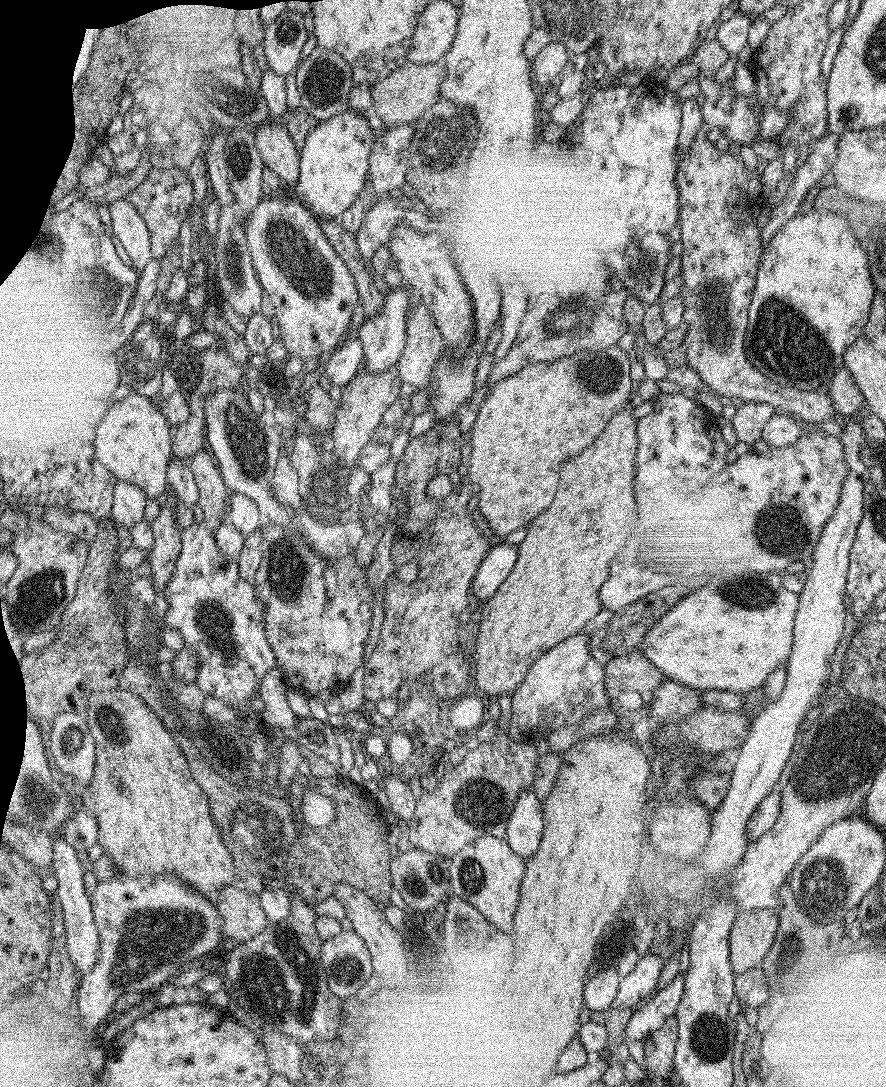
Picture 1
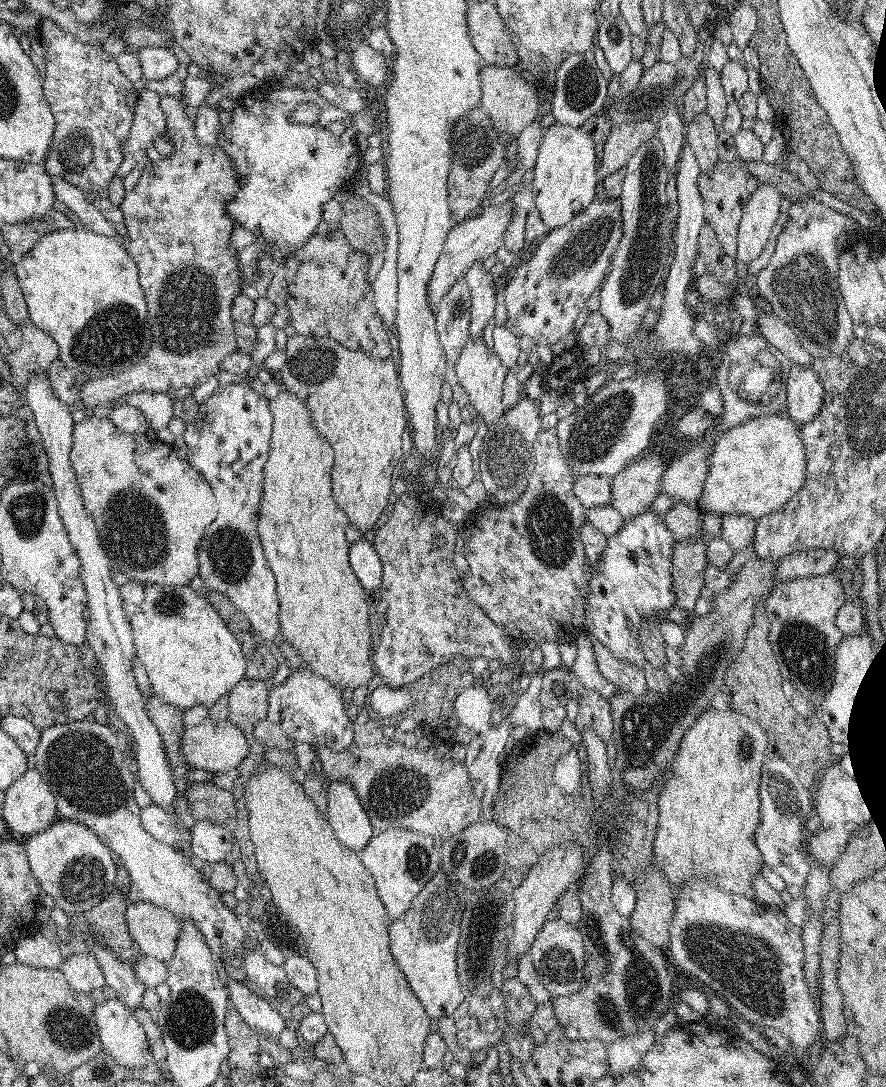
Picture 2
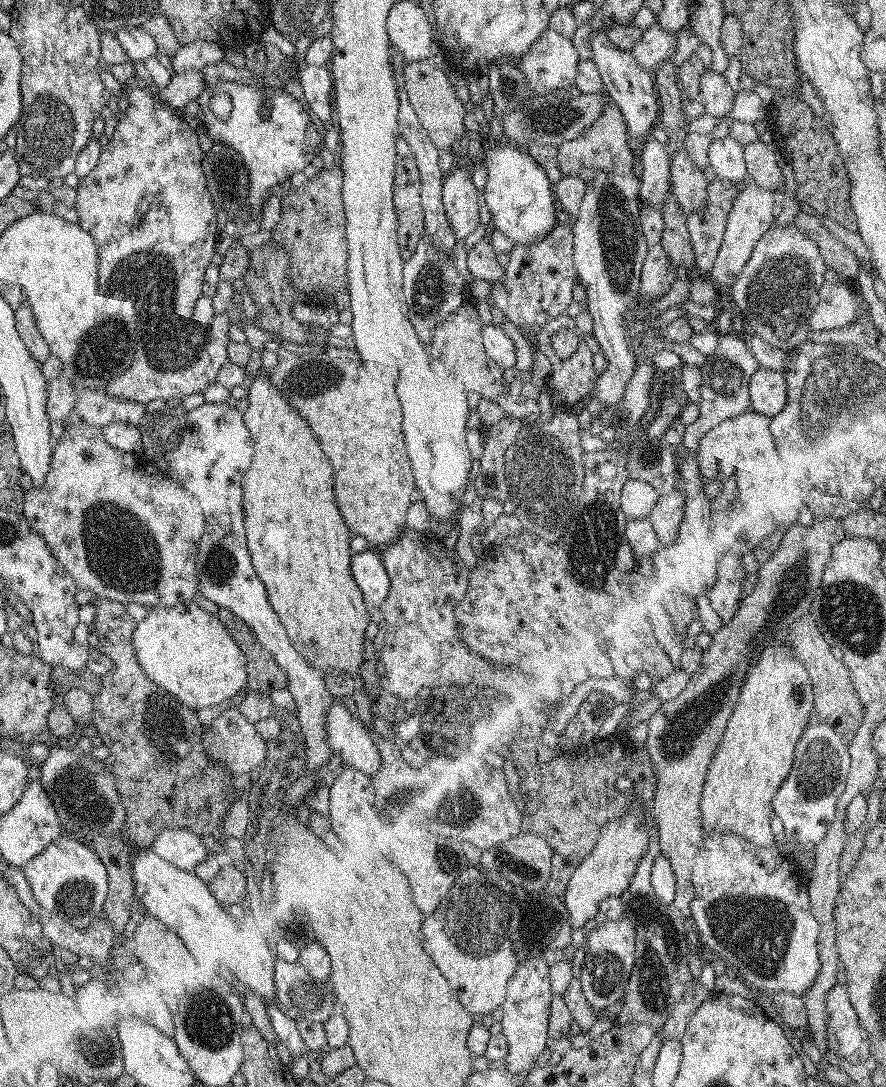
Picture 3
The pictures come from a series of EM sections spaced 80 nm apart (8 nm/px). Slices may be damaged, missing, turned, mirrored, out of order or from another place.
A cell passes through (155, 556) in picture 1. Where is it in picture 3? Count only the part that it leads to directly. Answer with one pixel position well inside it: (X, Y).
(725, 597)

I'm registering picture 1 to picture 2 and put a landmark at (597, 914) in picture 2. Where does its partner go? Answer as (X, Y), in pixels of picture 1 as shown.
(301, 919)

